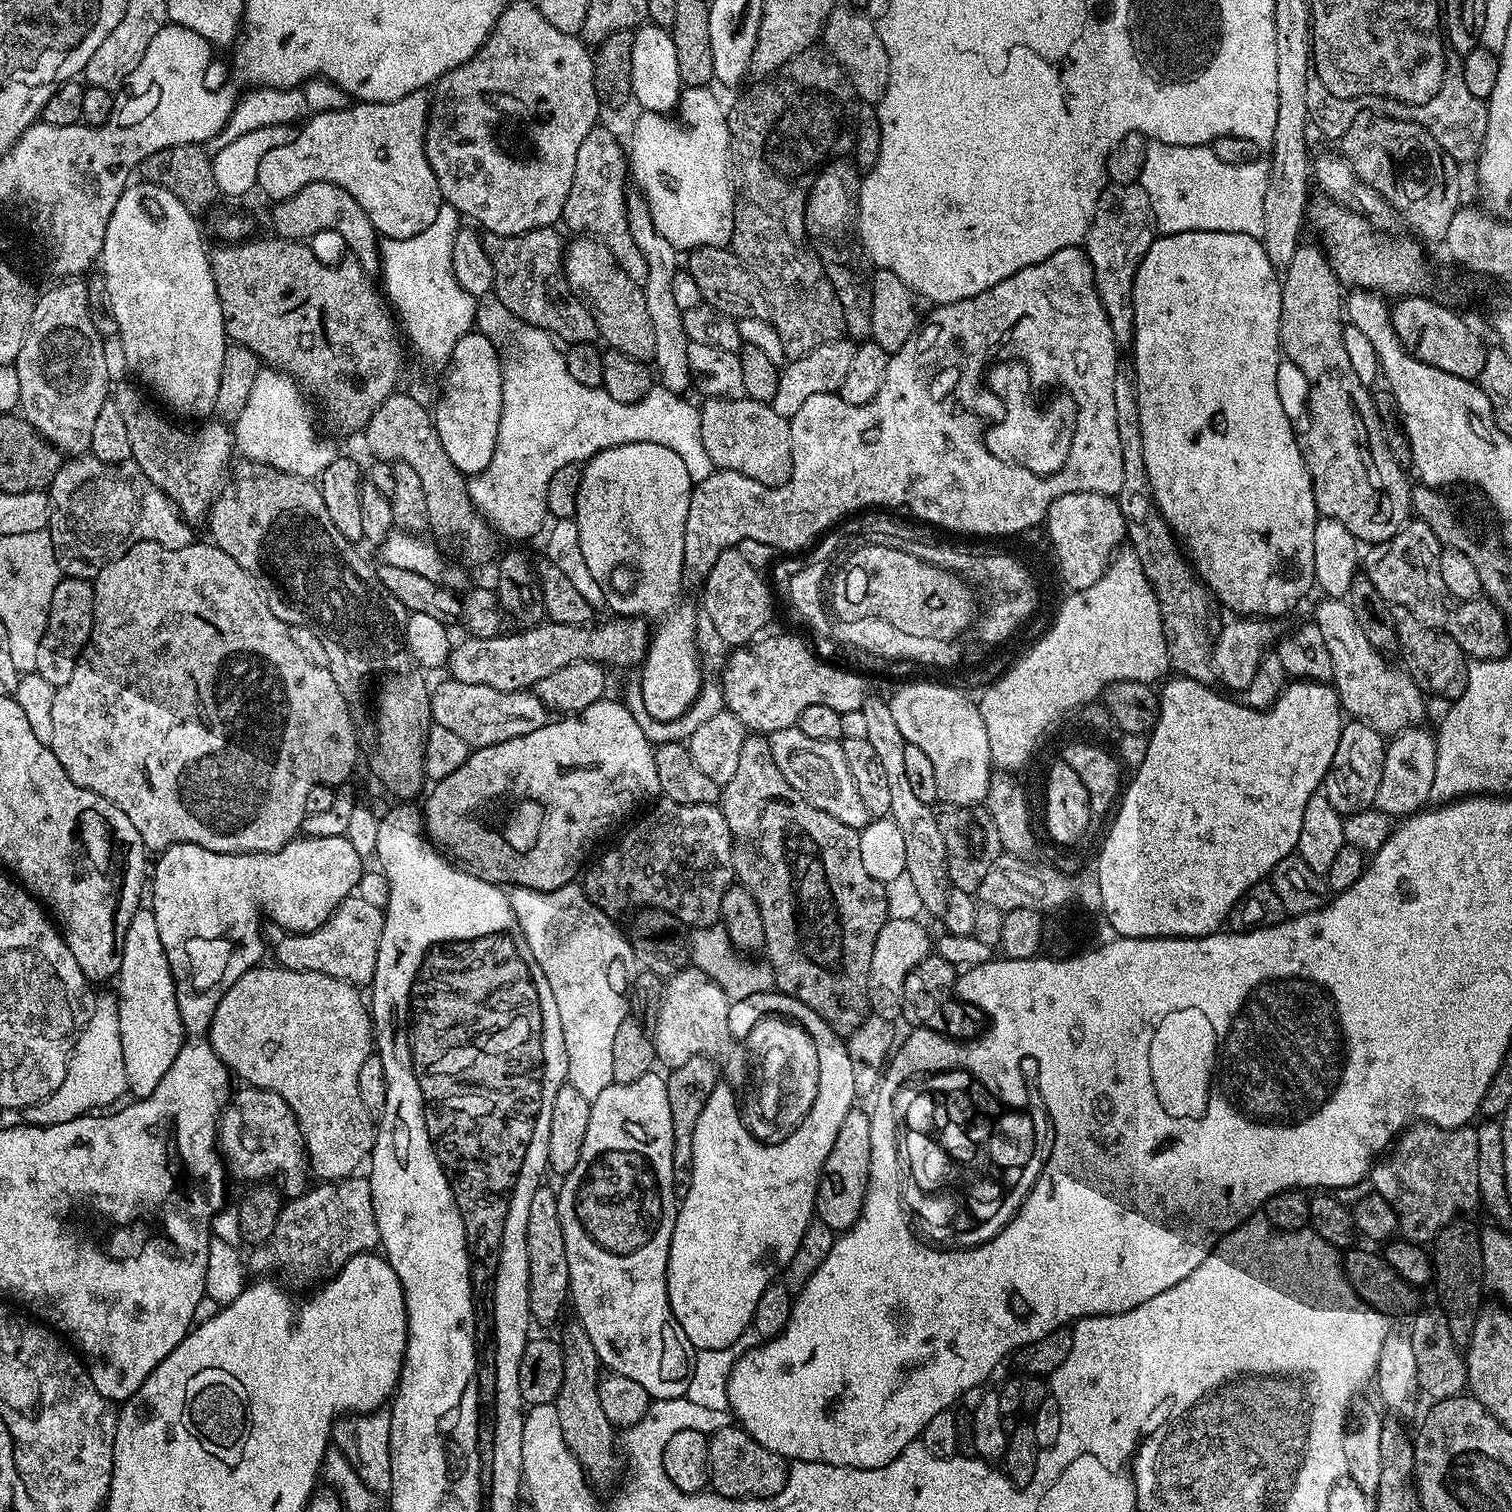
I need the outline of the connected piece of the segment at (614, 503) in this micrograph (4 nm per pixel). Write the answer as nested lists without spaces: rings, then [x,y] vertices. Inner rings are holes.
[[[630,442],[602,450],[586,461],[580,474],[574,519],[582,558],[586,558],[586,567],[598,586],[602,586],[605,605],[612,607],[615,615],[643,618],[654,625],[638,681],[646,710],[660,720],[683,717],[701,690],[702,656],[696,653],[695,644],[698,608],[684,597],[684,535],[693,487],[690,474],[686,474],[686,462],[670,446],[658,446],[658,442]]]

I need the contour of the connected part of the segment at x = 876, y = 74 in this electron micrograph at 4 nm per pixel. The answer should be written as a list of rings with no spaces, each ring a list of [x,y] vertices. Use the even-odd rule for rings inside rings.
[[[837,3],[825,20],[822,33],[822,44],[825,44],[823,47],[827,55],[844,69],[855,83],[855,89],[860,89],[872,101],[880,101],[890,82],[890,58],[886,54],[886,46],[882,46],[882,38],[876,26],[877,21],[873,17],[871,20],[866,13],[848,4]]]

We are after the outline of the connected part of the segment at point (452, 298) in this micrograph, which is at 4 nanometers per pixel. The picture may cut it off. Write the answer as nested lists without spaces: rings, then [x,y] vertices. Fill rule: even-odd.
[[[441,203],[438,218],[434,218],[434,222],[430,222],[430,226],[422,230],[422,234],[401,240],[385,239],[380,245],[380,268],[384,272],[383,291],[399,323],[406,329],[410,344],[412,339],[415,355],[432,356],[434,366],[443,365],[447,361],[458,338],[473,331],[476,323],[477,297],[471,296],[456,281],[452,269],[454,238],[460,227],[460,213],[449,204]]]

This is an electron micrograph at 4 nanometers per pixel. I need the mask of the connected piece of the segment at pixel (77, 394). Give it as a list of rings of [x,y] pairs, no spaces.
[[[64,278],[49,292],[41,291],[28,323],[28,332],[20,352],[16,355],[14,367],[18,374],[20,407],[25,420],[30,422],[65,457],[85,455],[90,449],[90,437],[94,434],[94,422],[102,406],[110,400],[110,381],[106,374],[105,337],[98,334],[94,318],[90,318],[88,286],[80,278]]]

